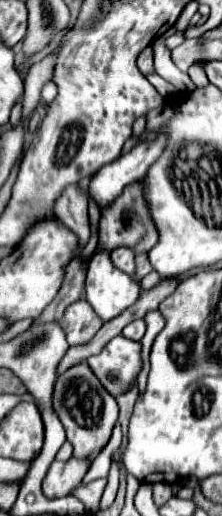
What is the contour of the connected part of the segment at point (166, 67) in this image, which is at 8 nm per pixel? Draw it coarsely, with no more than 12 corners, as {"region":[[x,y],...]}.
{"region":[[166,37],[154,41],[154,67],[180,91],[194,91],[186,73],[174,67]]}

